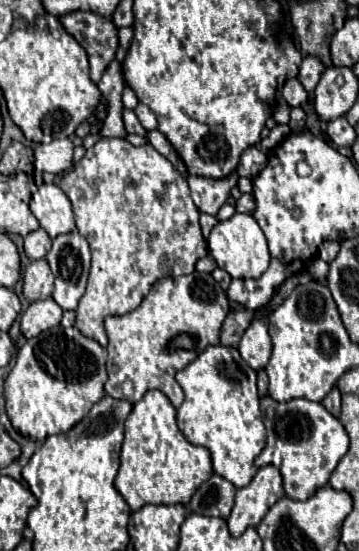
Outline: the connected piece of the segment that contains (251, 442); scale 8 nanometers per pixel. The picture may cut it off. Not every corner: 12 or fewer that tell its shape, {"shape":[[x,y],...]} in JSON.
{"shape":[[214,345],[178,371],[176,415],[246,487],[266,447],[256,371]]}

